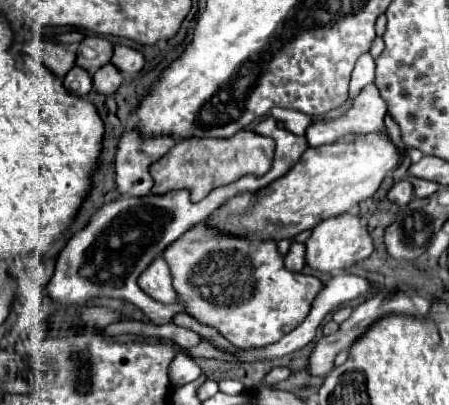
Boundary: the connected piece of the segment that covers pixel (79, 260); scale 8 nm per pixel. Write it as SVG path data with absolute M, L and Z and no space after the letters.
M267 116L265 120L261 120L255 130L263 136L271 136L277 142L273 168L265 176L261 178L243 176L241 180L229 186L213 190L205 200L197 204L189 200L189 192L177 190L177 192L169 192L163 196L155 196L155 194L149 194L143 198L123 196L119 200L113 200L101 206L101 210L97 210L91 216L87 226L79 230L59 254L59 260L55 264L55 274L47 286L49 296L61 306L85 304L87 300L93 300L99 296L123 298L135 304L137 308L141 308L157 324L172 322L175 314L185 313L180 304L157 304L157 300L153 300L151 296L145 296L145 292L141 292L137 284L137 278L151 264L151 260L157 254L161 254L171 242L175 242L183 232L187 232L201 220L207 220L229 198L239 196L243 192L259 192L261 188L267 188L273 180L285 176L285 172L289 172L289 168L293 168L293 164L297 164L301 154L307 150L307 140L293 136L285 128L279 128L273 116Z

